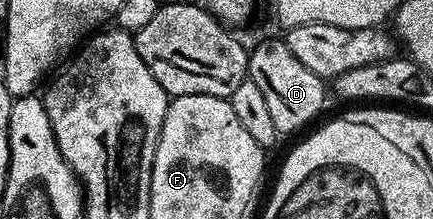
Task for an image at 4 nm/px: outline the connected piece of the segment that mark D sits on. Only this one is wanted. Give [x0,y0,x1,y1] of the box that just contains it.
[248,39,325,132]

